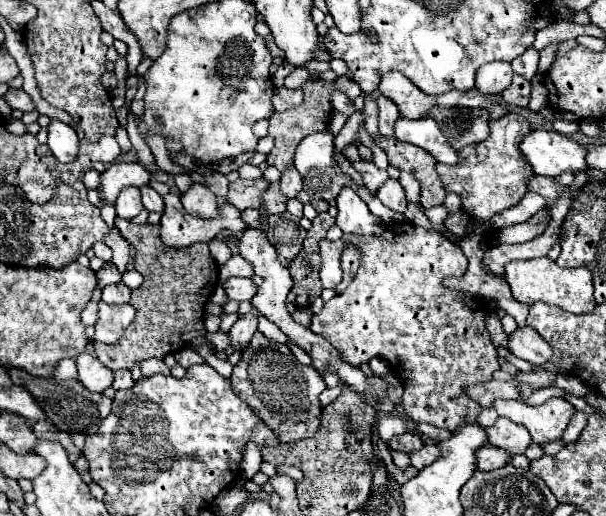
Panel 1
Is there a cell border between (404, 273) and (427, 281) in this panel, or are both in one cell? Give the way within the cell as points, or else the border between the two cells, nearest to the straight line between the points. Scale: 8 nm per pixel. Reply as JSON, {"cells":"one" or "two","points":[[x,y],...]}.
{"cells":"one","points":[[414,285]]}

